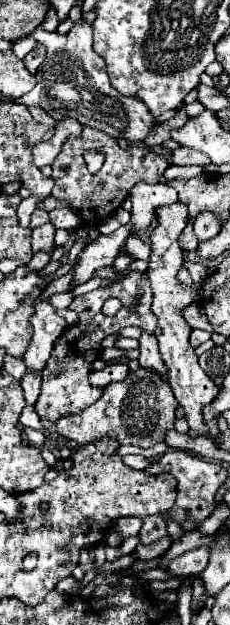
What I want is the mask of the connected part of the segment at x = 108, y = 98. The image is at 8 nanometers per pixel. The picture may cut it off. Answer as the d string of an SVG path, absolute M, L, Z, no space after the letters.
M81 20L67 36L47 32L43 30L43 26L39 26L31 36L47 46L47 58L37 70L37 86L29 94L17 98L17 102L23 102L25 106L39 106L47 112L55 110L59 116L75 118L83 126L103 130L113 138L125 138L131 142L145 140L147 132L155 126L153 116L147 112L147 106L143 106L143 102L119 94L109 84L105 62L91 48L91 24Z

